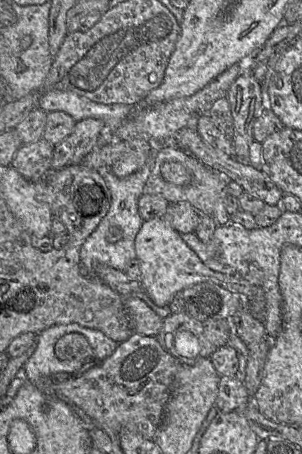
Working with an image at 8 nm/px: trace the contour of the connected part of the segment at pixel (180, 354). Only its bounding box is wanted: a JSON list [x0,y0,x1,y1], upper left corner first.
[155,311,218,365]

